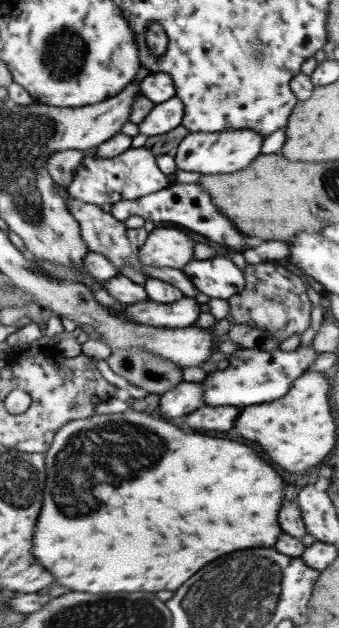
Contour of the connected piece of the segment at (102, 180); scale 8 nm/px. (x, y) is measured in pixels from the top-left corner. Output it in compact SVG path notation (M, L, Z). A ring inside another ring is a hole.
M144 147L129 148L125 153L119 153L119 156L113 158L97 158L94 149L87 150L83 152L72 180L65 188L66 192L69 197L95 206L137 200L168 186L168 178L157 168L155 157Z

